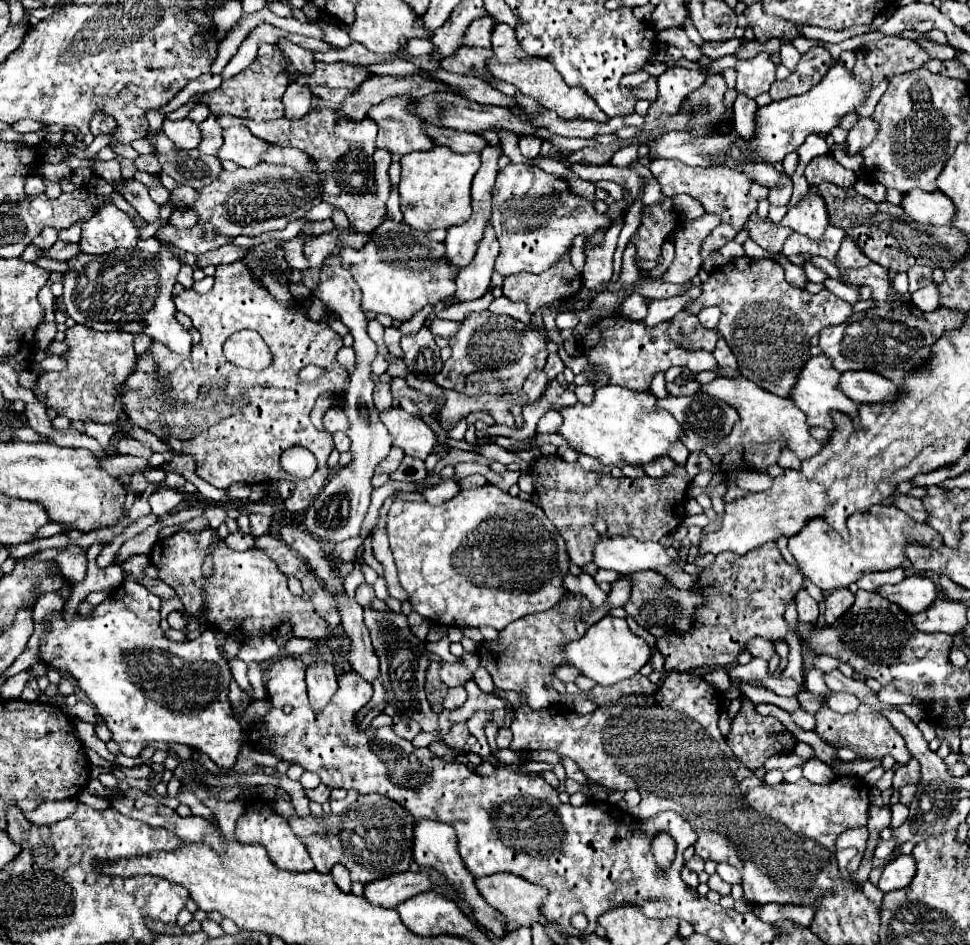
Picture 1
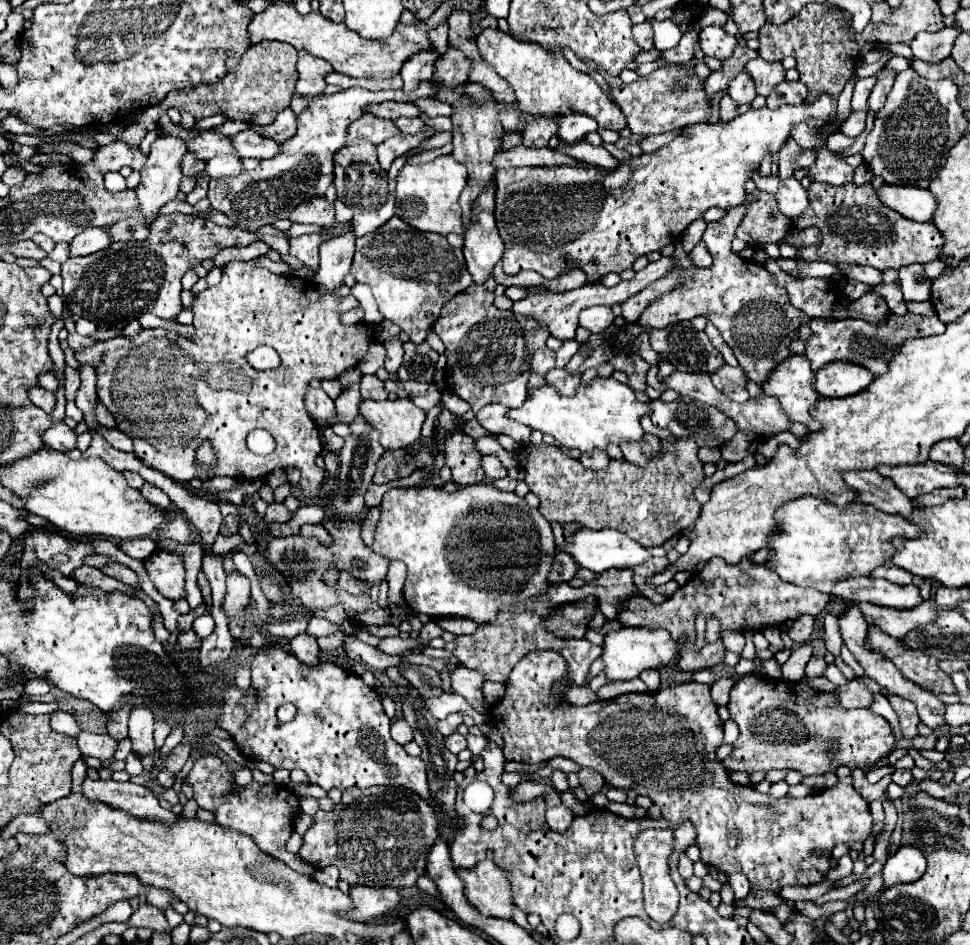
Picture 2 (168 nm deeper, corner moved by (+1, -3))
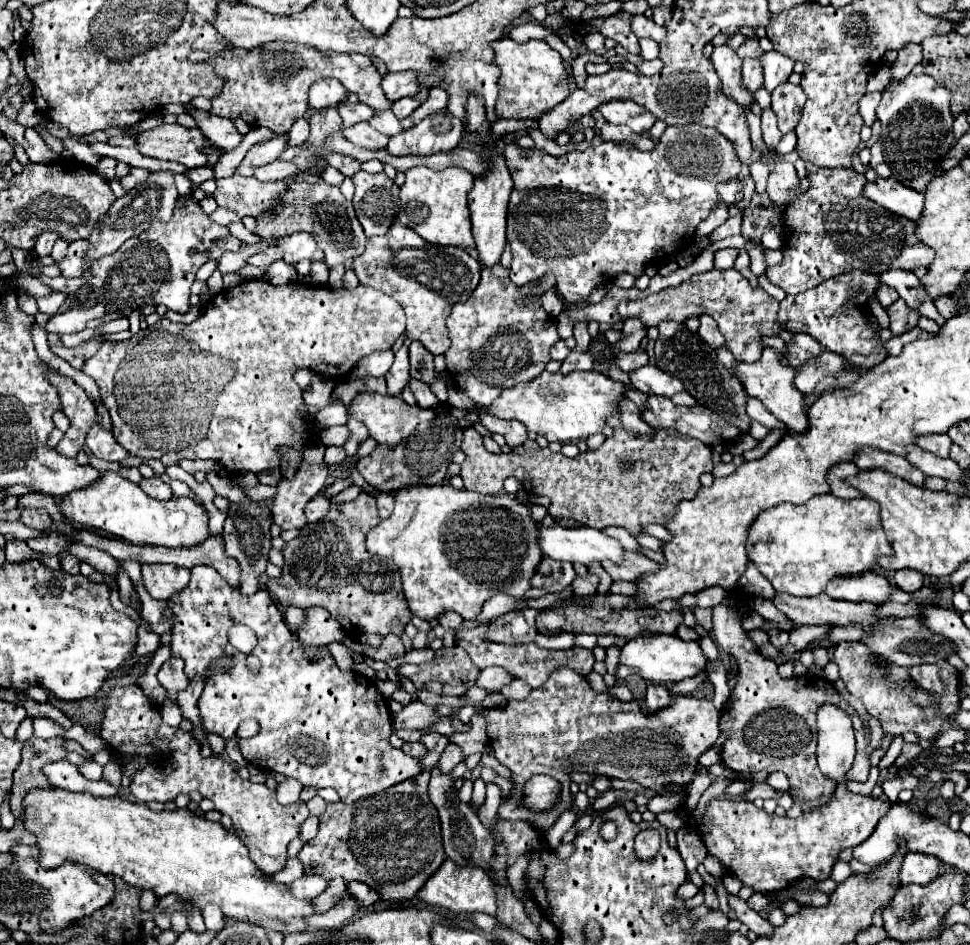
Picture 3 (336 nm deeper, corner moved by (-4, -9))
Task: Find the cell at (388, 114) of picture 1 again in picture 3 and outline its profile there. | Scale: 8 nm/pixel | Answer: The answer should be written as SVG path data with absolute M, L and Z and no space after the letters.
M361 122L361 124L355 124L351 128L345 128L343 130L343 136L353 142L355 146L359 148L367 148L367 150L379 150L379 148L385 148L387 142L389 142L389 136L377 132L371 124L367 122Z

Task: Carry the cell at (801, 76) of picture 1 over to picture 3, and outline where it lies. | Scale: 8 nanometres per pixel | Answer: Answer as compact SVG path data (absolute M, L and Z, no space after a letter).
M785 82L781 84L775 92L773 92L773 102L771 102L771 108L779 120L779 130L783 134L791 132L799 118L801 118L801 110L805 106L805 92L801 86L795 86L791 82Z

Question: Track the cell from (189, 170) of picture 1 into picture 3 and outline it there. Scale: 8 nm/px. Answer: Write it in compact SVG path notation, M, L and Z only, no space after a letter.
M275 160L271 164L265 164L261 168L253 170L253 178L261 180L261 182L269 182L269 180L283 180L287 176L291 176L293 172L297 172L293 168L291 162L283 162L283 160Z

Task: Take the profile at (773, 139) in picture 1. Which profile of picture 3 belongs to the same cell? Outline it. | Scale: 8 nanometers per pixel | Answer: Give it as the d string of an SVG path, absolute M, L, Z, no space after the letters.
M687 124L687 126L669 126L663 136L659 138L659 142L655 144L655 148L651 152L641 152L635 146L623 146L623 144L613 144L613 142L601 142L597 148L587 148L585 152L573 150L561 158L549 156L537 148L529 148L529 150L521 150L515 144L509 144L505 148L505 160L507 160L507 168L513 176L513 192L511 192L511 200L509 200L509 212L507 212L507 240L511 244L511 254L513 254L513 264L511 264L511 280L517 286L527 284L529 280L541 278L545 272L553 272L557 278L557 292L561 294L561 298L567 304L577 304L583 302L593 288L597 288L599 284L603 284L605 280L613 280L617 274L627 272L635 278L639 278L645 272L645 266L649 262L655 260L663 260L663 258L671 258L673 254L685 252L691 244L693 244L693 234L699 222L703 222L711 210L723 200L717 192L717 184L721 182L731 182L737 178L737 174L741 172L741 162L737 156L737 146L735 142L731 142L729 138L721 136L721 132L713 130L713 128L705 128L699 124Z

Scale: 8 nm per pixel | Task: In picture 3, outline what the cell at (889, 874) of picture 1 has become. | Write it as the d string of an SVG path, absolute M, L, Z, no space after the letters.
M909 852L899 870L901 884L929 884L939 874L941 860L919 852Z

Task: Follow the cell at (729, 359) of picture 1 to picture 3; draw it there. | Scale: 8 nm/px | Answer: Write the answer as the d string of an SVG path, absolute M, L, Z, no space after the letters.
M701 316L699 322L701 322L701 326L699 326L697 332L707 340L707 344L711 344L715 350L723 348L725 346L725 338L721 336L721 332L717 328L717 322L711 316Z

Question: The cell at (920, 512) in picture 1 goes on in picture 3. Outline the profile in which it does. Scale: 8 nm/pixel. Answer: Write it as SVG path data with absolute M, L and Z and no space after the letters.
M853 462L833 466L833 470L829 470L829 474L827 474L831 494L839 496L839 498L861 498L861 492L857 492L857 488L853 488L851 484L847 484L849 474L857 474L857 472L859 472L859 468Z

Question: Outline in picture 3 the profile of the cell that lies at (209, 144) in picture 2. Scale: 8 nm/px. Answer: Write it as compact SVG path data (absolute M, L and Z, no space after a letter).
M161 124L159 128L141 132L137 138L137 150L141 154L173 160L185 168L209 166L209 148L213 144L207 136L201 136L201 130L189 130L179 124Z

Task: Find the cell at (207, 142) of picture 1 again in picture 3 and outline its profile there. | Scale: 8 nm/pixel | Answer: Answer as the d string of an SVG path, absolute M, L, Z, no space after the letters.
M211 166L195 168L195 170L187 170L187 172L183 172L183 174L191 180L191 184L193 184L193 186L199 186L201 182L205 182L205 180L211 180L211 178L213 178L213 170L211 170Z

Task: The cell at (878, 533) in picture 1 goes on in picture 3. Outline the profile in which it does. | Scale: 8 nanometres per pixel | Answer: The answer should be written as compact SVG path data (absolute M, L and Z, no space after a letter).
M823 494L813 496L805 504L773 506L761 512L751 524L747 552L751 562L755 562L759 572L777 592L817 596L825 590L827 596L837 600L873 604L887 604L893 600L891 584L883 576L869 572L879 556L892 556L894 553L881 528L877 502L869 498L841 500L831 494Z

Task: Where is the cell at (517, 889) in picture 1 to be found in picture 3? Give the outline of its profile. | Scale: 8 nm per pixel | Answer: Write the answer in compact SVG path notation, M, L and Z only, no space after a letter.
M445 860L441 864L441 868L427 880L427 884L419 890L417 894L421 900L425 900L427 904L437 904L443 908L449 908L451 912L485 912L489 916L497 914L497 892L495 892L495 884L489 878L489 874L483 868L477 866L459 866L451 860Z

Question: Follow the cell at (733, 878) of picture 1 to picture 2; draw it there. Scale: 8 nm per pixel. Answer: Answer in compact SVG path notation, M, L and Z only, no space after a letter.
M732 874L732 876L728 876L728 884L734 888L736 900L744 900L750 894L750 886L748 886L748 880L744 878L744 874Z

